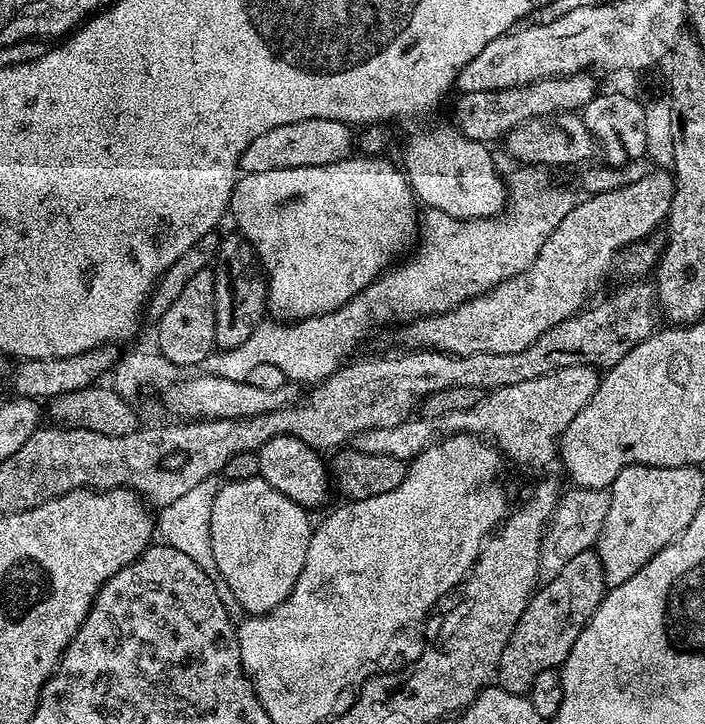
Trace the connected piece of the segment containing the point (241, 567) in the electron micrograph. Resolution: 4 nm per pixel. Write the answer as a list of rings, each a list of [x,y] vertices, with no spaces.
[[[259,476],[249,480],[224,482],[221,485],[212,500],[212,509],[206,516],[206,523],[210,526],[210,546],[214,562],[218,562],[218,570],[230,586],[231,599],[237,600],[245,608],[245,613],[261,616],[263,612],[274,610],[290,594],[290,590],[294,590],[294,582],[298,582],[298,574],[302,574],[306,566],[306,550],[310,550],[314,524],[313,521],[308,521],[309,509],[286,498]]]

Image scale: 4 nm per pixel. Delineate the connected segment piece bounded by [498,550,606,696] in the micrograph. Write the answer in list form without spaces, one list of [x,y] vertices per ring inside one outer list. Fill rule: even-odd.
[[[596,550],[570,558],[558,574],[547,577],[528,601],[522,618],[518,618],[518,626],[514,626],[514,634],[510,634],[506,642],[506,650],[502,650],[498,669],[499,687],[522,696],[527,694],[530,686],[534,686],[534,678],[538,678],[542,670],[563,666],[574,642],[578,642],[578,634],[582,634],[605,595],[604,571],[600,553]]]

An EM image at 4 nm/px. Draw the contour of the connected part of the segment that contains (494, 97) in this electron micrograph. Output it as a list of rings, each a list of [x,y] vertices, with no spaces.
[[[591,71],[575,72],[569,76],[555,76],[549,80],[539,80],[526,86],[518,86],[510,90],[482,90],[466,92],[456,104],[455,127],[461,134],[471,140],[493,142],[504,138],[509,131],[519,127],[528,120],[536,120],[542,116],[554,115],[557,112],[579,113],[598,95],[596,80]]]

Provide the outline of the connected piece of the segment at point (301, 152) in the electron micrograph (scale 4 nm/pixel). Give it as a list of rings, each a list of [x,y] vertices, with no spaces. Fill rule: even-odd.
[[[310,118],[302,122],[290,122],[286,126],[274,126],[274,130],[266,130],[266,134],[261,134],[246,146],[246,150],[240,159],[239,171],[241,173],[262,174],[262,170],[290,170],[298,166],[326,166],[336,164],[340,160],[349,159],[354,152],[354,132],[347,124],[341,120],[331,120],[330,118]]]

